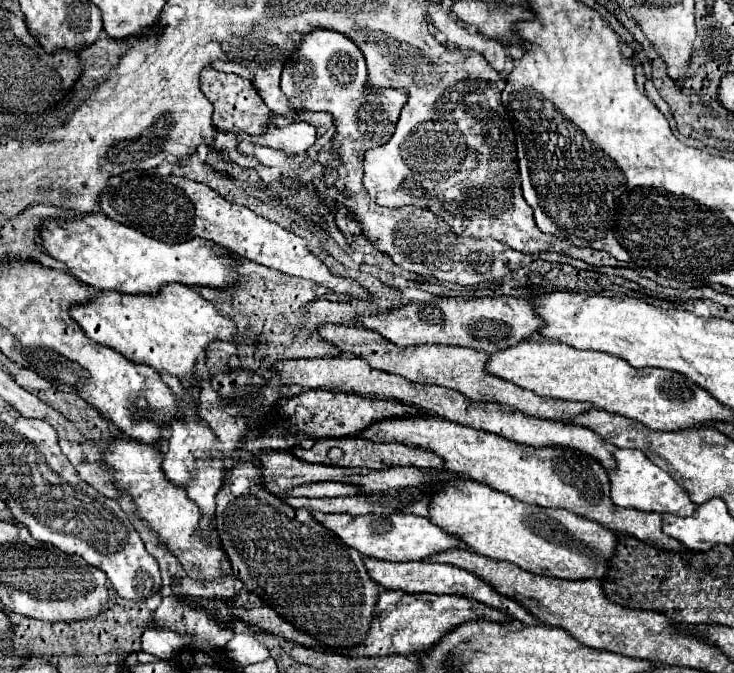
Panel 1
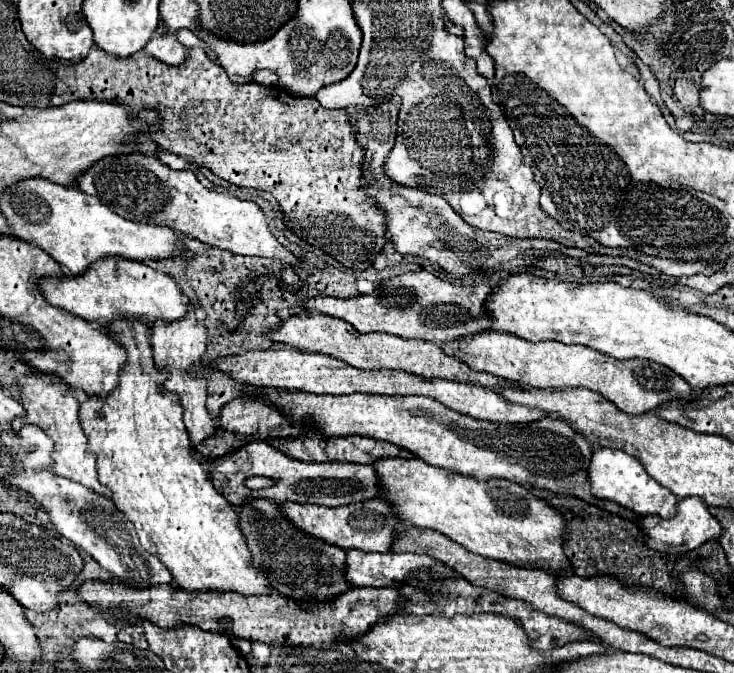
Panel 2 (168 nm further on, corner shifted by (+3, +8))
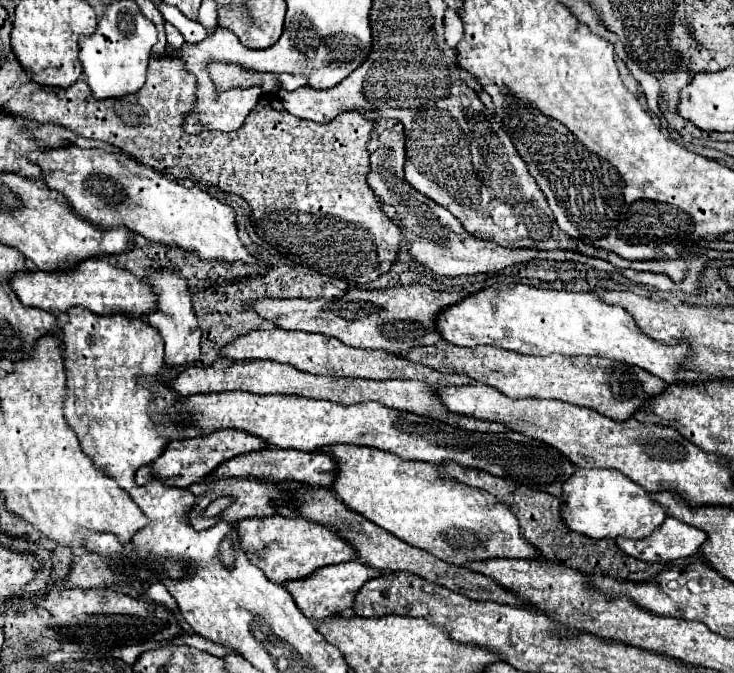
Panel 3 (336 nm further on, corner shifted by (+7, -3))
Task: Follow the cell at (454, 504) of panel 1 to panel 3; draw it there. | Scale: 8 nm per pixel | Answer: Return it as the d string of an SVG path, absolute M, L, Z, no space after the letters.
M332 445L322 451L334 455L340 465L332 489L342 503L442 561L466 565L484 559L540 557L540 551L522 537L520 523L506 503L484 489L446 479L436 465L404 461L398 455L360 445Z

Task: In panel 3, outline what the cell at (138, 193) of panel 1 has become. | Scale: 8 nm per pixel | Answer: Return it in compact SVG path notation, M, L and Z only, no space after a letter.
M70 145L32 155L32 161L40 163L48 187L62 193L78 215L98 227L126 227L154 243L192 251L202 261L258 261L238 239L236 211L230 205L220 203L198 187L184 187L178 181L170 181L156 169L124 153Z

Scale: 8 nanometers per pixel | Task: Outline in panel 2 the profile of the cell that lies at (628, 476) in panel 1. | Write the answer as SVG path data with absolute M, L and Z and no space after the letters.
M612 448L594 450L590 466L588 466L588 480L590 480L592 494L598 500L616 502L618 506L622 506L638 516L658 514L660 518L666 520L666 518L672 518L676 514L678 498L668 488L664 488L654 478L650 478L644 472L644 466L640 464L640 460L636 460L634 456L630 456L622 450L612 450Z

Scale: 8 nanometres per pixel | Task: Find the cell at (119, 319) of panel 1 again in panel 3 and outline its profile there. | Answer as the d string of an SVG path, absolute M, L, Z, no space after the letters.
M92 259L92 263L76 267L72 275L48 275L44 271L20 273L12 277L12 289L24 305L38 307L48 313L68 313L74 307L82 307L94 315L126 315L130 319L142 319L158 305L156 293L146 281L102 259Z

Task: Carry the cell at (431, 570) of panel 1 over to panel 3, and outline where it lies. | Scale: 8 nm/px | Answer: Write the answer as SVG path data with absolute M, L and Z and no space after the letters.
M346 561L346 563L338 563L338 565L328 565L324 569L318 569L316 573L308 575L306 579L296 579L296 581L286 581L284 587L290 591L290 595L294 597L296 605L300 607L300 611L308 617L308 619L324 619L328 615L338 615L346 609L352 607L356 593L360 591L360 587L370 581L380 577L382 571L368 567L364 563L358 561Z

